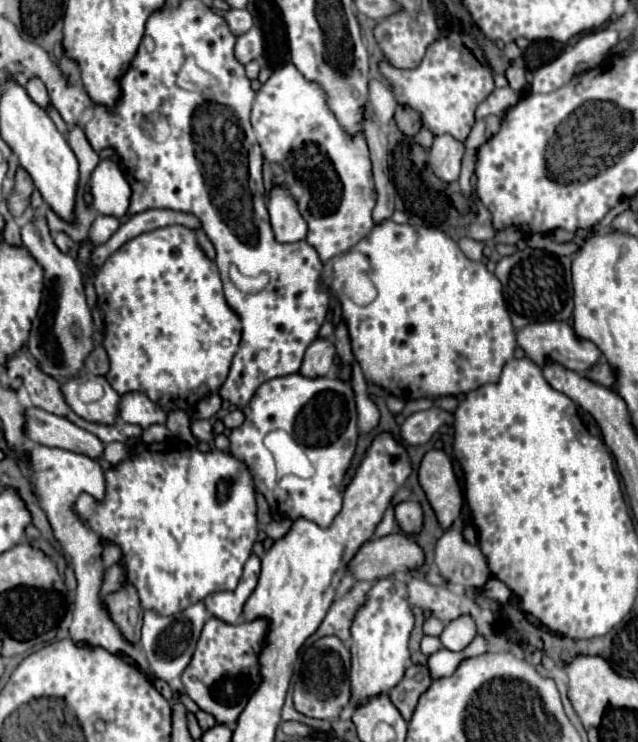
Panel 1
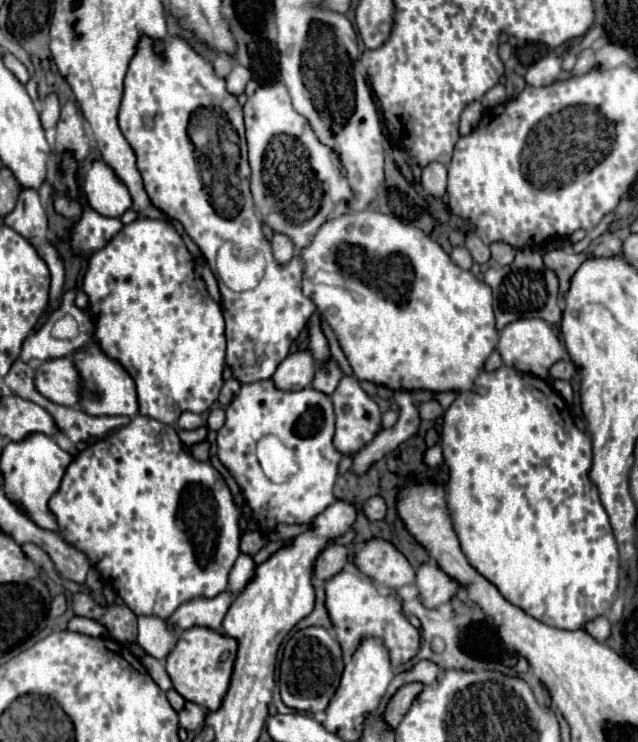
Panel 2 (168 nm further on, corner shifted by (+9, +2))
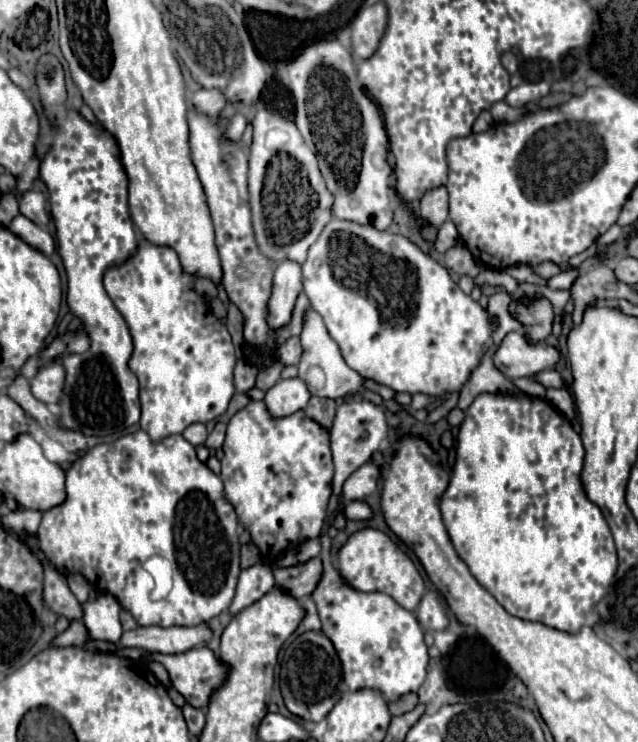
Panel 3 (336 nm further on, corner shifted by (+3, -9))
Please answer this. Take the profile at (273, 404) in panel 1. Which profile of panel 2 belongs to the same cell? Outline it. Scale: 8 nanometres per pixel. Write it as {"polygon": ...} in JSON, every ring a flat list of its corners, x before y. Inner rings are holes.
{"polygon":[[269,379,243,385,239,395,233,397,227,407,225,425,217,431,217,457,241,487,261,535,271,535,281,523,309,523,335,503,333,485,341,453,333,449,333,429,335,413,331,399,317,393,313,387,301,391,279,391],[265,435,279,437,285,447,293,449,297,463,301,463,301,469,283,483,273,483,263,473,255,455,255,443]]}

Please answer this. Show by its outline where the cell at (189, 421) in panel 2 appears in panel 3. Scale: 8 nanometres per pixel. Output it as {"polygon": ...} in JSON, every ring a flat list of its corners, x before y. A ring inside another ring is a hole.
{"polygon":[[191,424,185,432,183,432,183,438,193,444,193,446,199,446,199,444,205,444,207,440,207,428,205,424]]}

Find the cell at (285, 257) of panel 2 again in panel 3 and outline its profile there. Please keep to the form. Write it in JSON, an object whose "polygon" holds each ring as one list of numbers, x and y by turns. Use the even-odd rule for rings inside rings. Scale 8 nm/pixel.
{"polygon":[[285,260,275,268,273,294,269,300,269,326,279,328,291,320,297,294,303,290,301,266,293,260]]}

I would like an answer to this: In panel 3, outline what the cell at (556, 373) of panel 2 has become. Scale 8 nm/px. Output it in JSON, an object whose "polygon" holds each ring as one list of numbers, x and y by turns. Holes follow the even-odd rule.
{"polygon":[[545,370,535,376,545,388,563,388,563,376,557,370]]}

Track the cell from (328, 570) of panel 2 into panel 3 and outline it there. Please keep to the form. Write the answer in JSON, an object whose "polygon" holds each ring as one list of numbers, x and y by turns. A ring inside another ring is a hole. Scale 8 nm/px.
{"polygon":[[311,558,303,566,293,568,273,568,275,586,287,590,295,598,311,596,323,576,323,562,321,558]]}

